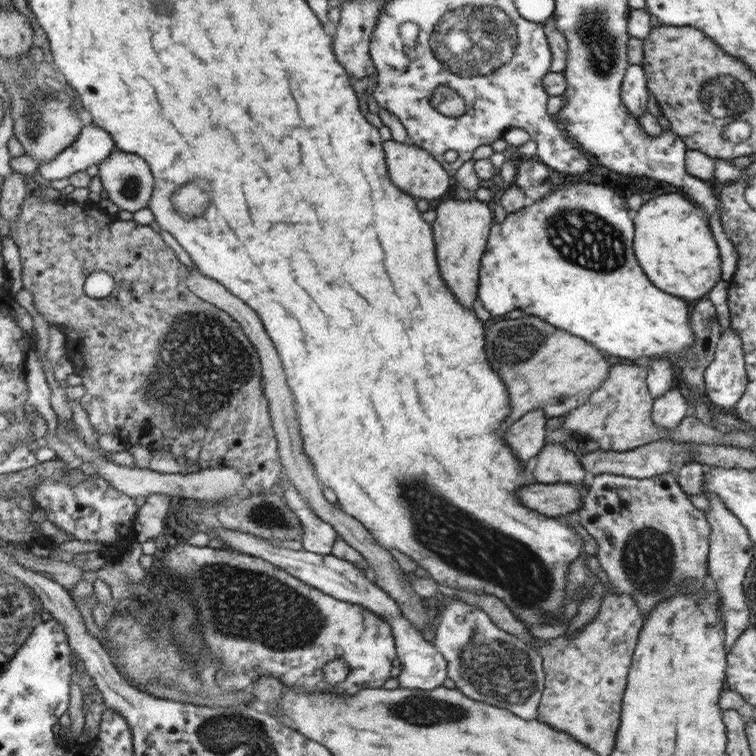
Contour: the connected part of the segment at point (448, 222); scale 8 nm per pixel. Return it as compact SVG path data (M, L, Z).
M473 196L471 200L457 200L450 198L439 202L435 208L435 248L439 248L439 264L443 264L443 280L451 284L451 292L471 308L477 292L477 266L479 258L485 250L485 243L493 218L489 213L489 205L479 202Z

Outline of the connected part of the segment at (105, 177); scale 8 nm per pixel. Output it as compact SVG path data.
M116 150L98 169L108 198L120 210L134 213L149 208L156 181L151 166L142 156Z

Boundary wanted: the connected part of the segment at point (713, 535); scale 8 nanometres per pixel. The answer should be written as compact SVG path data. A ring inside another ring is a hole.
M703 481L701 486L701 495L703 495L709 506L704 510L706 512L707 520L710 523L711 532L709 536L709 555L707 560L710 560L710 571L708 576L713 582L713 588L718 596L720 602L720 611L722 612L722 619L724 620L725 632L725 648L731 650L733 642L744 631L744 628L751 626L749 623L748 603L743 597L743 576L747 566L751 564L751 544L752 540L748 537L745 527L725 508L725 505L717 498L715 493L703 490Z

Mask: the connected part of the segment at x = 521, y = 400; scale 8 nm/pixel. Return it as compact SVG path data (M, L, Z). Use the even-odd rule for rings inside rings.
M525 314L488 325L487 356L491 356L493 369L503 378L509 394L511 418L503 426L513 424L531 409L541 409L547 419L563 416L586 402L611 370L611 355L603 356L594 344ZM507 356L511 356L509 362Z

